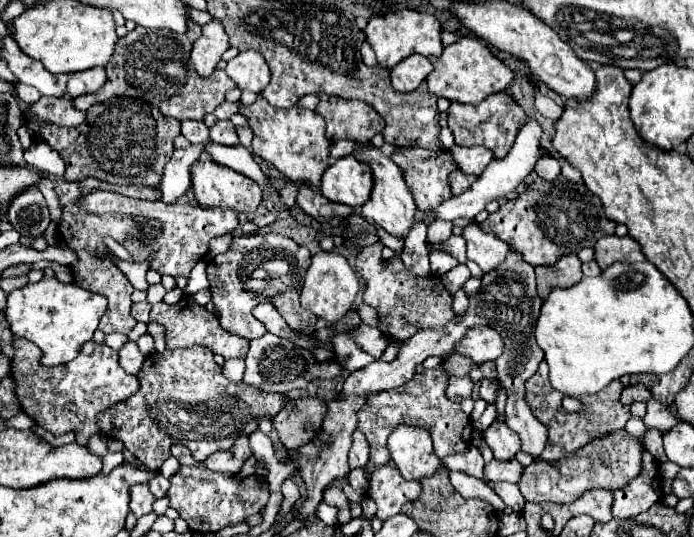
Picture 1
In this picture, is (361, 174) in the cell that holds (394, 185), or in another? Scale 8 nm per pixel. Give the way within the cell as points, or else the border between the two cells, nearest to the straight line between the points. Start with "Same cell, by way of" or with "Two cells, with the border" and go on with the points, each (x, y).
Two cells, with the border (353, 154), (359, 161), (367, 163), (373, 170), (375, 182), (369, 200), (360, 210)

